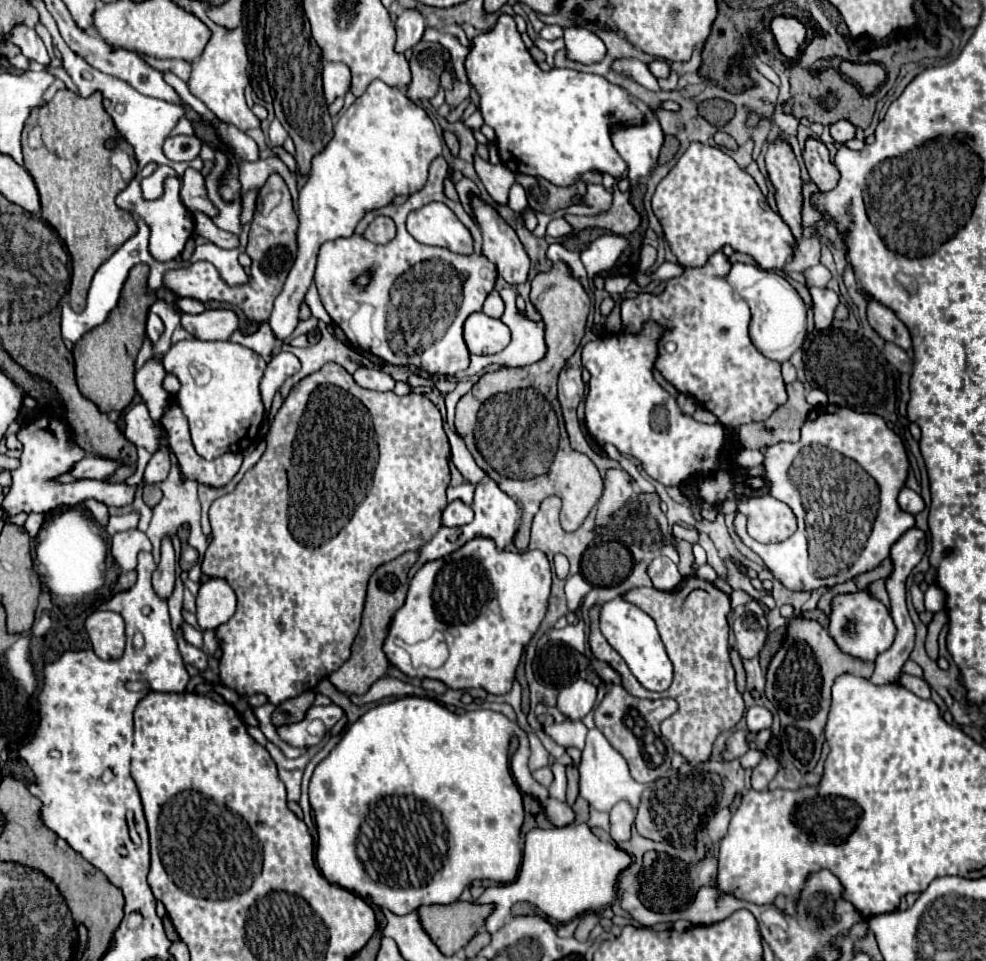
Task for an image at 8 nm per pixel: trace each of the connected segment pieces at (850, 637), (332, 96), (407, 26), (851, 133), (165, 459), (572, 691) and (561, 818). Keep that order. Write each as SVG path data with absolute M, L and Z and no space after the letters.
M855 591L855 593L841 593L831 599L831 613L829 613L829 635L837 643L837 647L861 661L873 663L875 657L887 651L895 639L895 625L891 621L889 609L873 597L869 591Z
M325 63L323 67L323 93L325 101L333 103L337 97L345 95L351 85L351 73L343 63Z
M405 9L397 21L395 21L395 27L397 27L397 43L395 43L395 51L397 53L403 53L411 47L415 47L423 35L423 29L425 29L425 19L419 11L415 9Z
M837 121L837 123L833 123L831 125L831 137L837 141L837 143L845 143L845 141L849 141L849 139L853 139L855 137L855 125L851 125L849 121Z
M163 445L153 453L153 457L145 469L145 481L147 483L161 483L167 479L169 469L171 469L171 457L169 457L169 449Z
M577 679L575 683L561 689L557 697L557 709L565 713L569 719L581 719L585 717L597 699L597 687L589 681Z
M545 799L543 803L543 809L547 813L547 819L555 825L555 827L565 827L565 825L571 825L575 821L575 811L571 807L567 807L565 803L557 801L557 799Z

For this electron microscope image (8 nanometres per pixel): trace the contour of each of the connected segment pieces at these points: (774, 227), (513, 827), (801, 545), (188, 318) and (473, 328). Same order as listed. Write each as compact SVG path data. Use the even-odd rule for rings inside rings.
M691 143L689 149L677 161L677 165L669 171L669 175L657 185L657 191L653 195L653 213L663 227L671 253L685 267L705 265L707 257L719 251L723 245L729 245L739 253L751 255L755 263L767 271L779 271L785 265L785 261L793 255L795 239L791 237L791 231L787 229L783 219L769 207L755 179L719 147Z
M403 697L391 703L381 703L373 709L369 709L365 715L361 715L349 731L343 735L343 739L335 745L335 749L315 767L311 783L309 783L309 801L315 811L315 823L317 823L317 865L325 879L329 883L335 883L343 889L349 889L363 899L369 899L371 903L379 907L387 907L395 915L407 915L421 905L447 905L453 903L461 891L471 885L473 879L495 879L499 883L513 881L519 869L521 861L521 849L519 849L519 831L523 825L523 797L519 787L515 785L513 775L509 773L509 743L511 737L525 735L525 731L509 721L505 715L497 711L467 711L465 713L451 713L443 705L439 705L433 699L421 699L421 697ZM367 821L367 869L363 861L357 855L357 843L361 839L363 823Z
M837 405L813 407L801 427L797 445L777 443L765 449L763 465L767 469L769 495L793 509L799 527L789 539L763 545L749 537L747 517L737 513L735 531L787 589L811 591L849 581L877 567L889 555L889 547L915 525L913 515L905 513L897 503L897 495L907 483L909 459L901 437L879 415L857 413ZM859 467L879 487L877 511L873 511L873 495L863 495L865 477L859 477Z
M207 309L199 315L183 315L181 325L201 341L229 341L239 329L239 317L231 309Z
M473 313L465 321L465 343L475 355L493 355L503 351L511 341L509 327L501 319Z

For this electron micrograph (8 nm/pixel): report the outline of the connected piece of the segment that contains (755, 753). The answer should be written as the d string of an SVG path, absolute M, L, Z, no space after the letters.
M751 747L743 757L741 757L741 765L745 767L745 769L749 769L749 767L755 767L759 761L761 761L761 757L765 755L765 751L761 751L761 749L755 749L755 747Z

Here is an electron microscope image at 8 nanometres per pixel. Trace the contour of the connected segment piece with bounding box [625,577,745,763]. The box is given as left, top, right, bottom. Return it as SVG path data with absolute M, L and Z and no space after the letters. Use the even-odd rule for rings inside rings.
M689 577L679 591L663 593L653 587L639 587L631 589L625 599L653 617L675 669L671 687L657 693L657 697L675 699L679 709L663 721L661 733L687 761L701 763L709 757L717 735L733 729L745 713L745 703L735 687L735 671L729 661L729 625L725 617L731 609L729 597L715 589L713 583Z

